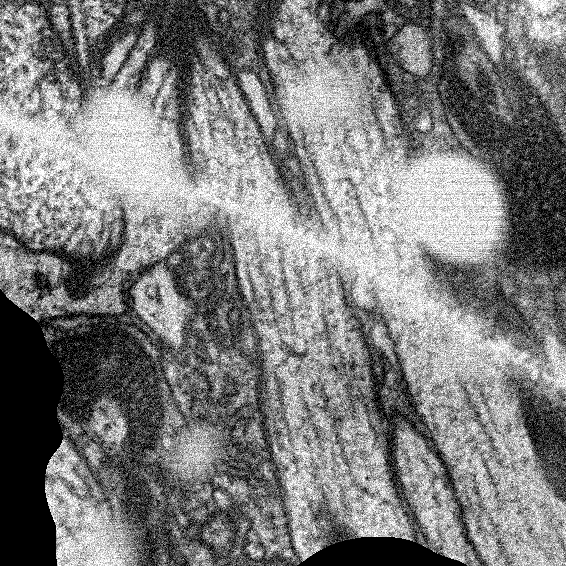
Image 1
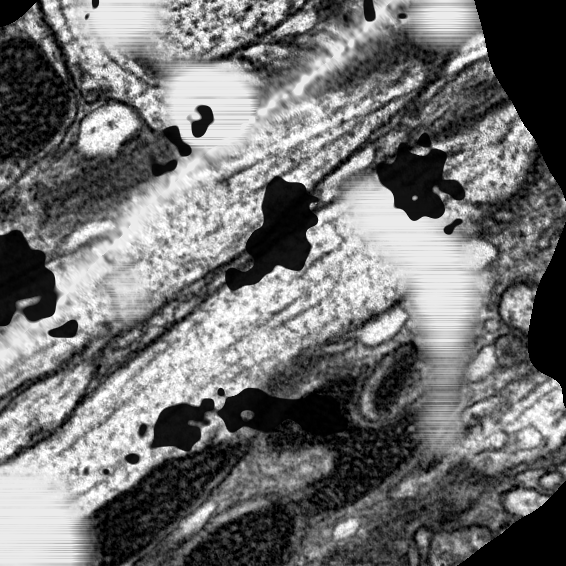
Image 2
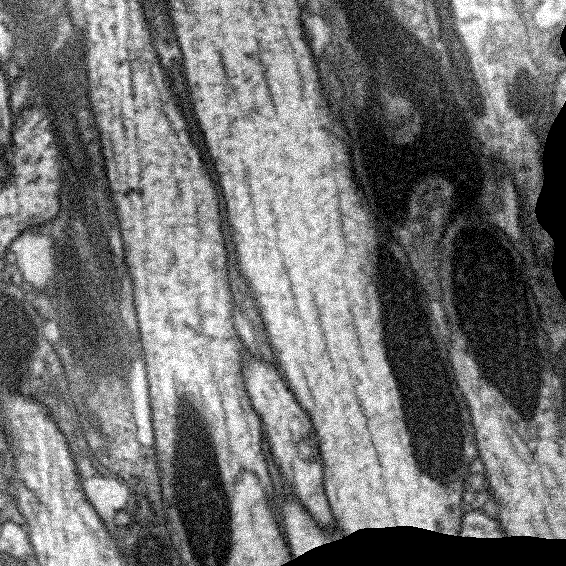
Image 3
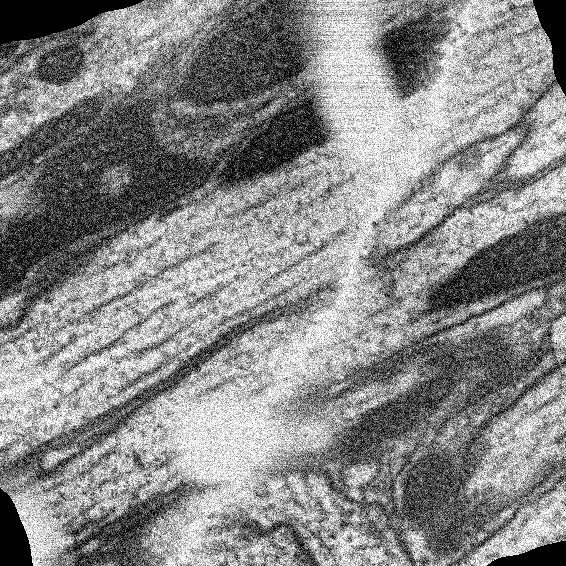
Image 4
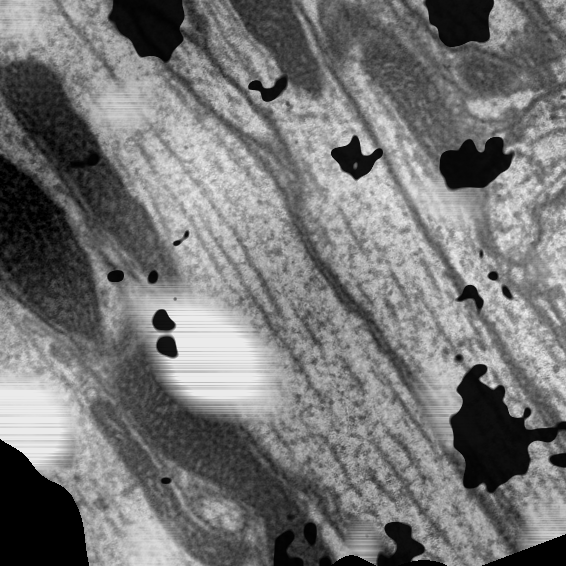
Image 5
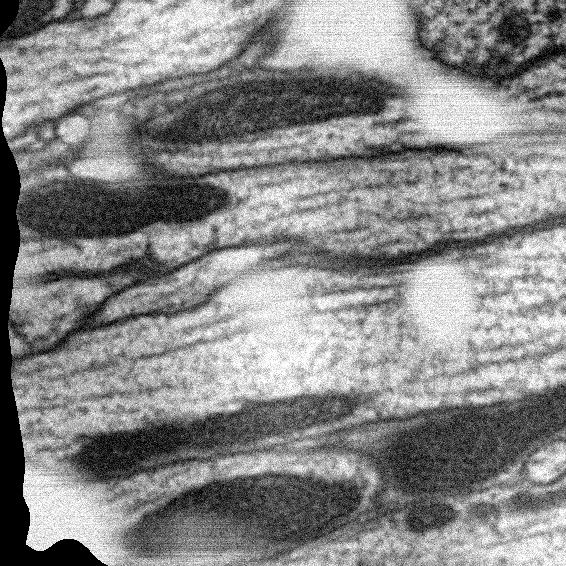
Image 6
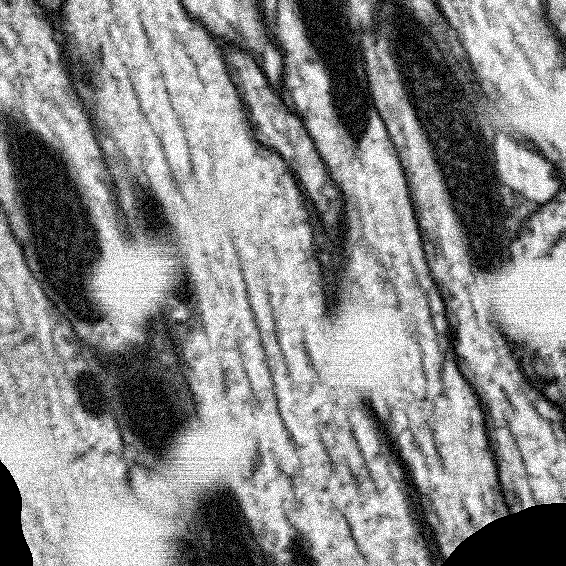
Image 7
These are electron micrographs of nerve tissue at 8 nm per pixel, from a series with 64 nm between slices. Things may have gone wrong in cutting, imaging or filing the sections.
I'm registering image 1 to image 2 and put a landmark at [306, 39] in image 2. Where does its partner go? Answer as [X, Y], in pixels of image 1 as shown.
[108, 78]

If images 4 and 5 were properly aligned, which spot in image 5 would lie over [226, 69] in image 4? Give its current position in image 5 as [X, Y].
[55, 277]

